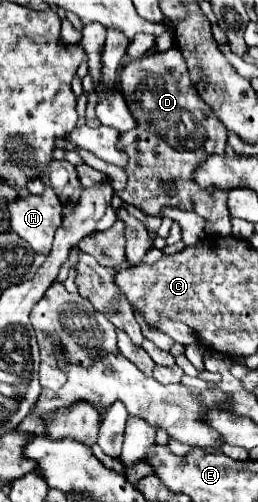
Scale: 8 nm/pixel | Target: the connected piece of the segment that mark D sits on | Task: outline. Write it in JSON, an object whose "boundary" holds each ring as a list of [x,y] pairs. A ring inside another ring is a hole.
{"boundary":[[[173,46],[167,52],[147,54],[143,58],[137,58],[131,64],[125,64],[121,68],[120,75],[121,94],[129,102],[131,114],[141,126],[137,130],[129,130],[121,134],[119,144],[129,154],[129,166],[125,168],[129,180],[127,180],[127,188],[115,194],[121,196],[125,202],[133,204],[135,208],[139,208],[141,212],[157,218],[163,218],[165,206],[205,214],[207,234],[229,236],[231,222],[229,222],[229,212],[227,216],[223,214],[225,206],[201,206],[197,200],[195,202],[187,200],[189,182],[191,182],[189,176],[193,174],[193,168],[201,164],[201,160],[205,160],[207,156],[213,154],[225,156],[227,130],[217,120],[213,110],[197,94],[193,82],[189,80],[187,64],[179,48]],[[177,140],[183,140],[183,146],[179,146]],[[165,180],[177,180],[177,196],[173,196],[173,200],[169,200],[169,196],[163,196],[161,192],[161,184],[165,184]]]}

